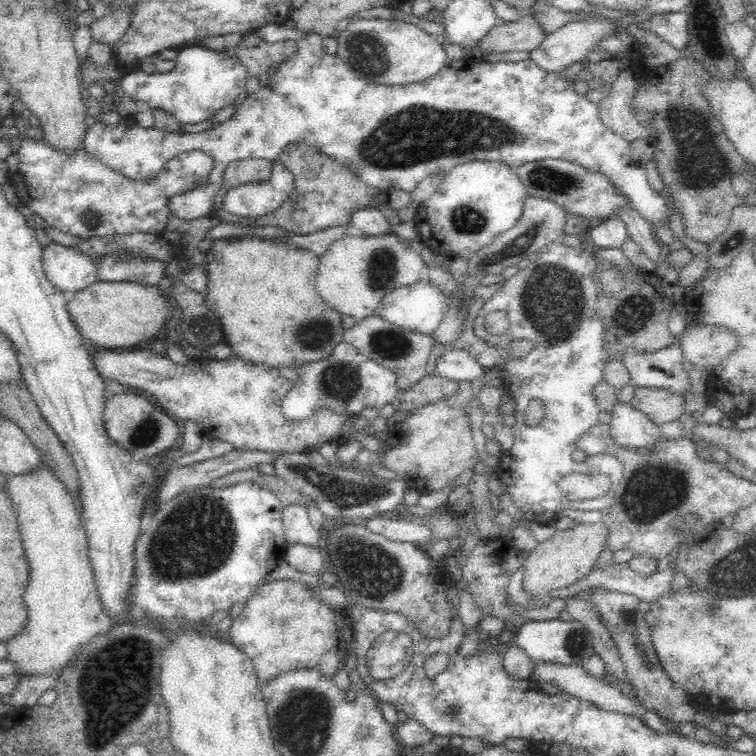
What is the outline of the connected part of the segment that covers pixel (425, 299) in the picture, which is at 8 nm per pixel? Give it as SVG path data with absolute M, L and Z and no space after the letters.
M420 280L416 284L396 288L394 292L390 292L382 300L382 304L378 306L376 316L384 318L386 322L390 322L390 324L394 324L398 328L430 336L438 328L438 324L442 322L442 316L446 314L446 310L448 310L448 296L442 290L438 290L436 286L432 286L428 280Z

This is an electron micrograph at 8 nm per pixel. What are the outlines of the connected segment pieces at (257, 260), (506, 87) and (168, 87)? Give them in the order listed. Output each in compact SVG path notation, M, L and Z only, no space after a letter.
M236 236L214 240L204 262L208 274L206 306L220 318L224 344L230 346L234 356L270 368L298 368L330 358L334 348L344 342L346 328L342 316L318 296L316 274L320 258L312 250L298 250L256 236Z
M268 24L254 30L256 36L260 36L264 42L274 44L280 40L294 40L296 52L288 56L288 60L280 62L280 68L274 76L264 78L264 84L258 92L252 96L246 96L242 104L236 106L236 114L218 124L212 126L208 132L198 134L170 134L158 128L144 128L140 124L126 126L122 120L116 126L108 126L102 120L94 122L86 130L84 138L84 150L96 158L100 164L108 166L110 170L130 178L130 180L142 180L150 178L152 174L160 172L160 168L180 152L204 152L212 158L212 170L208 178L202 182L202 186L178 194L170 200L170 208L174 218L178 220L196 220L202 216L214 216L214 202L216 194L222 188L224 172L226 168L236 160L246 158L268 158L268 160L280 160L280 154L286 146L304 142L308 146L318 148L320 152L346 162L362 182L384 188L384 190L406 190L414 192L416 186L430 176L432 172L448 172L452 166L462 164L466 160L498 160L506 162L512 168L518 168L528 162L538 162L546 158L562 158L568 162L580 162L582 166L590 170L602 170L608 174L614 182L614 186L620 190L620 194L628 196L636 210L654 226L666 226L670 220L666 198L660 196L656 190L650 188L646 170L632 160L630 144L616 136L612 130L608 130L600 118L596 104L588 100L588 96L582 96L574 90L574 84L562 74L544 72L538 68L534 60L522 60L522 62L466 62L466 60L448 60L444 64L444 70L440 70L436 76L424 82L410 82L402 86L386 86L386 84L366 84L354 76L350 66L336 54L326 52L326 40L312 32L312 30L292 30L286 24Z
M184 46L178 50L176 66L170 72L146 74L142 70L122 74L120 94L134 102L146 102L152 110L166 110L182 124L198 124L212 118L218 110L232 106L246 92L248 70L238 56L228 58L224 52L204 46Z

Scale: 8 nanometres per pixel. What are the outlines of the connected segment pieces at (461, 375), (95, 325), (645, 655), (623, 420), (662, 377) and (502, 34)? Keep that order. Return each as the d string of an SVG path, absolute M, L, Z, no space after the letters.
M446 350L444 356L436 362L436 374L458 384L476 384L484 374L484 366L464 350Z
M94 282L80 290L78 294L68 296L68 316L72 318L72 324L80 332L84 340L90 340L100 352L120 352L120 350L132 350L136 344L146 342L148 338L154 338L162 328L168 324L170 314L178 312L174 300L168 300L162 296L158 288L142 286L138 282Z
M598 588L598 590L592 590L592 600L596 602L598 606L598 612L604 620L604 624L608 626L612 638L616 640L618 644L618 650L620 650L620 656L622 656L622 662L626 666L626 674L628 674L628 682L632 684L638 700L642 702L644 708L648 710L654 710L658 714L658 718L666 724L666 732L676 732L678 736L682 736L682 730L680 726L686 724L686 722L692 722L698 718L698 712L686 704L686 694L682 688L678 688L668 676L666 672L662 670L660 666L660 660L656 656L656 650L654 650L654 644L652 644L652 636L650 636L650 630L644 622L644 614L642 610L638 608L640 604L640 598L634 596L634 594L622 594L622 592L612 592L612 590L604 590L604 588Z
M616 402L610 416L612 416L610 422L612 438L620 446L628 446L628 448L648 446L654 444L660 434L658 426L654 426L640 410L632 408L632 404Z
M672 306L670 308L670 332L672 336L676 336L676 342L664 350L658 350L654 354L648 354L648 352L634 352L634 350L622 350L616 354L616 360L620 360L626 370L630 372L630 378L632 378L632 386L634 388L668 388L668 390L674 390L674 392L680 392L680 394L690 394L690 374L682 368L682 334L686 330L686 320L688 320L688 312L684 306Z
M526 16L518 22L492 28L488 36L482 38L478 48L482 54L490 52L532 52L546 40L546 32L540 28L536 16Z

